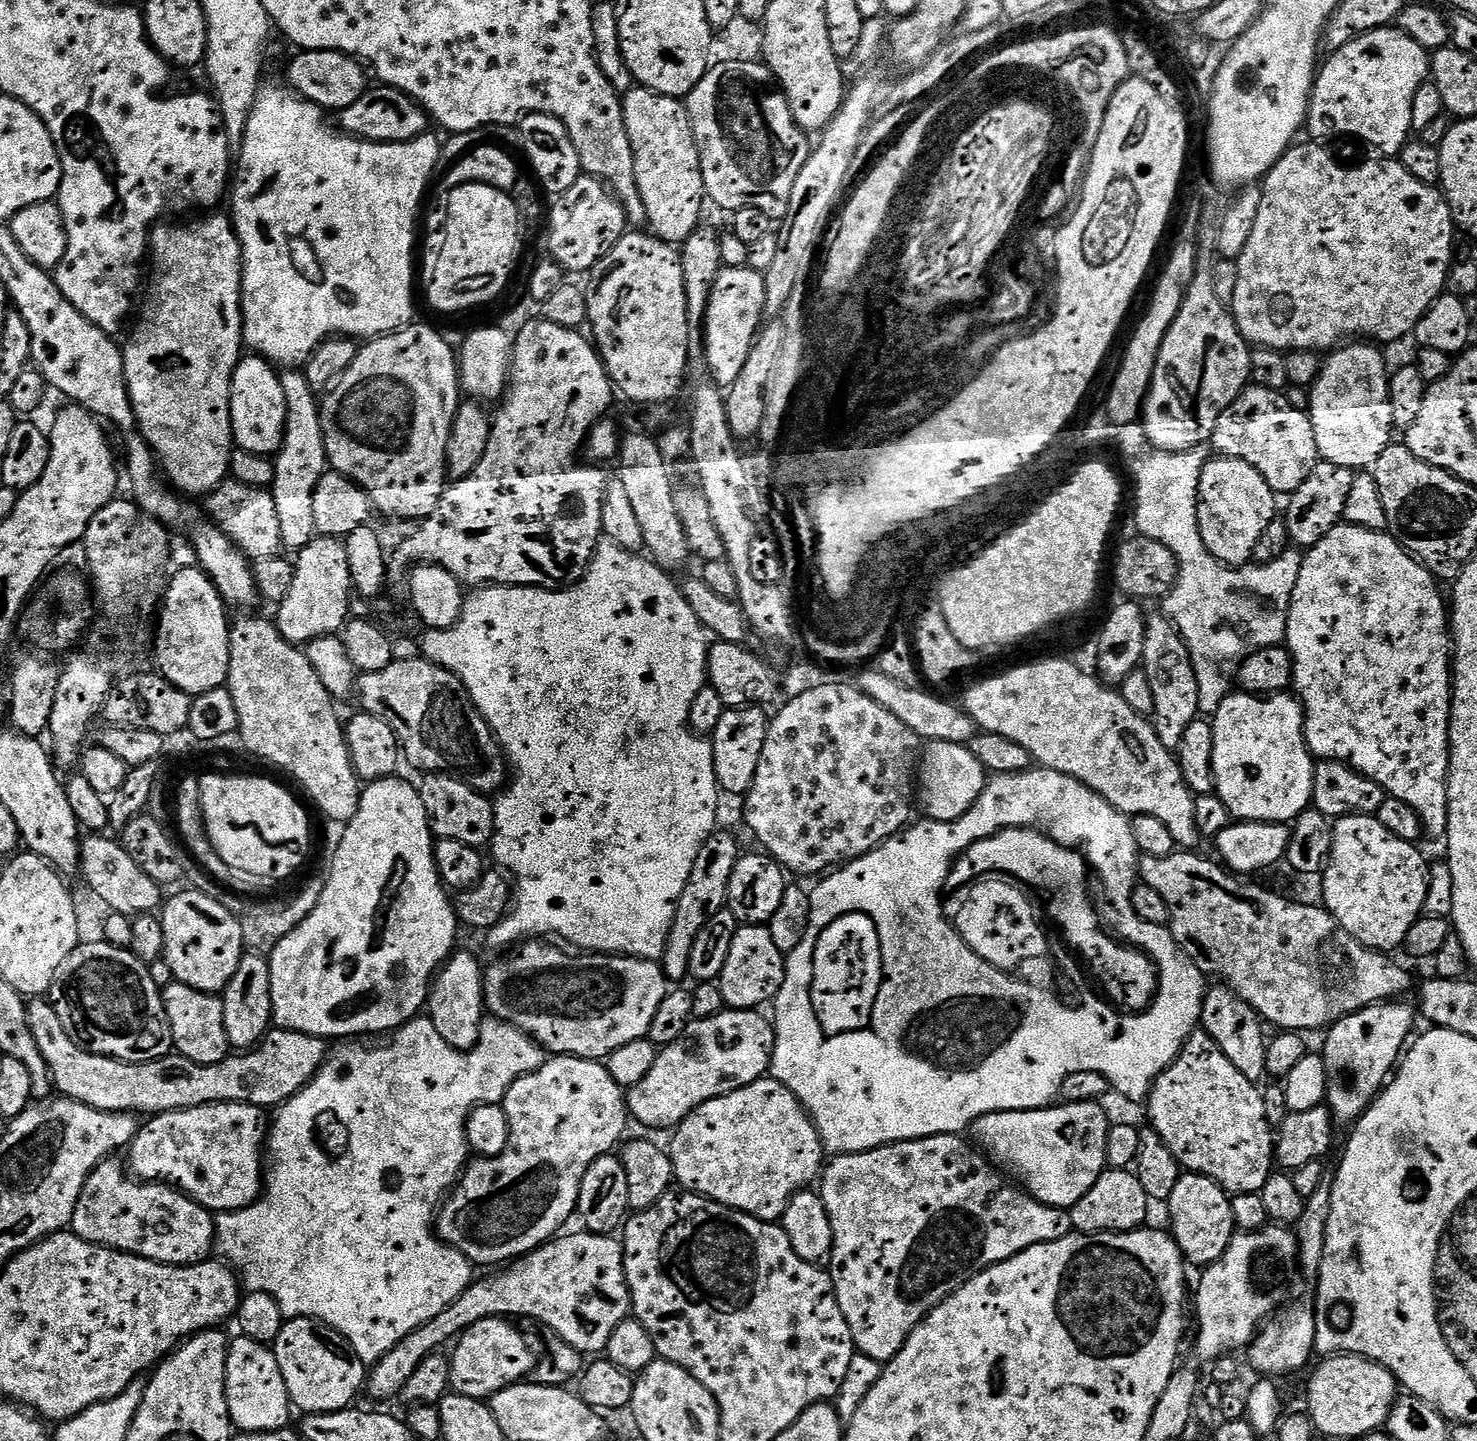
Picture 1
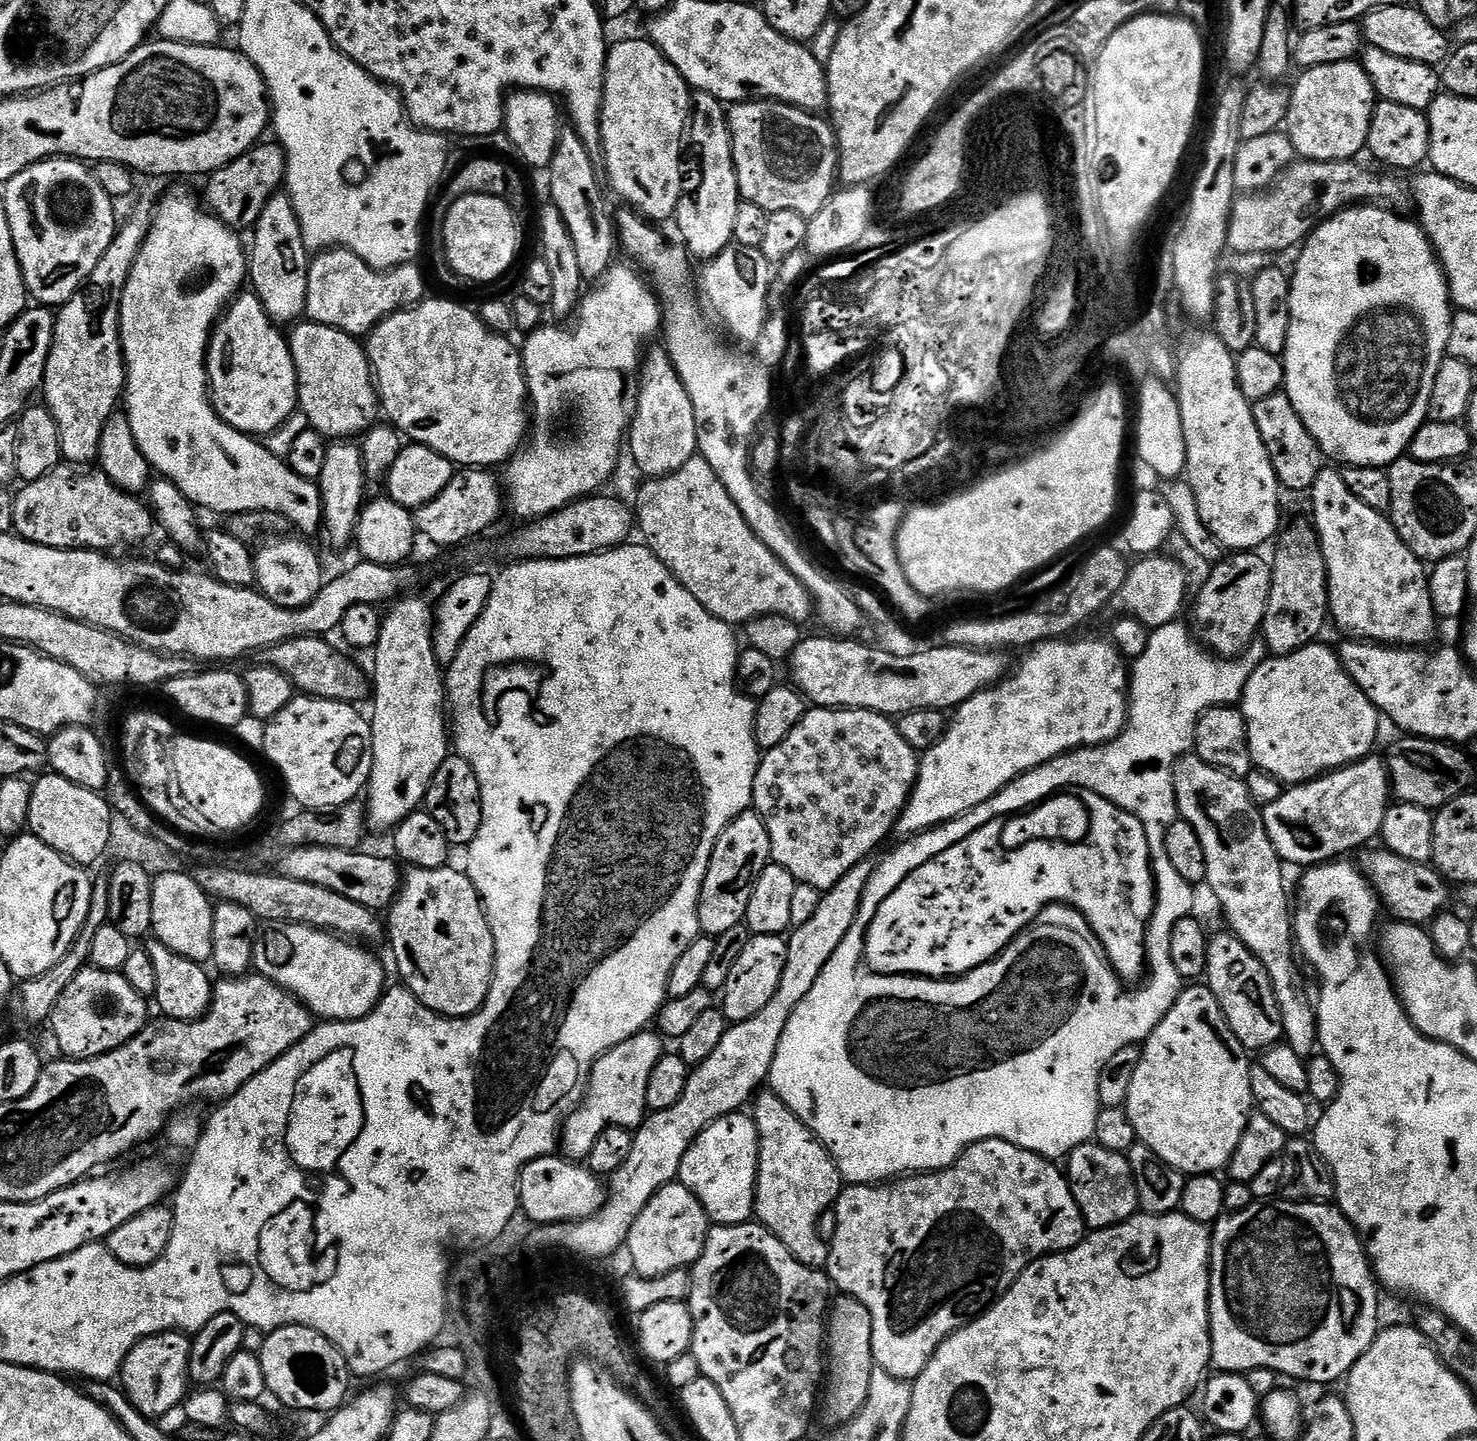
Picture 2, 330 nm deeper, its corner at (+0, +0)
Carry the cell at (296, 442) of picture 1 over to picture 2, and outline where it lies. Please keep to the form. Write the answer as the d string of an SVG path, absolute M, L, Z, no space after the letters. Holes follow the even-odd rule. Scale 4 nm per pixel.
M277 194L266 202L258 222L254 226L256 237L250 244L248 276L251 291L262 302L266 314L277 326L292 326L305 315L306 286L310 253L304 239L292 199L287 194Z

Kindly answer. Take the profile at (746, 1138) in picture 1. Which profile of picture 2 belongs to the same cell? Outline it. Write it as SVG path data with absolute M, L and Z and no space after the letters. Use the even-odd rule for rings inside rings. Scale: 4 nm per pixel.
M747 1111L731 1112L706 1126L692 1140L680 1163L678 1180L698 1198L713 1225L746 1224L754 1216L759 1161L760 1139L755 1121Z

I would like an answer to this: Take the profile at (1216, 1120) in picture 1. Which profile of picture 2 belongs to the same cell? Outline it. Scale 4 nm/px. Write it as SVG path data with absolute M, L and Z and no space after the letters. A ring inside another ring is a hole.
M1207 986L1185 987L1174 1002L1174 1006L1170 1006L1166 1018L1162 1018L1162 1022L1158 1022L1158 1026L1148 1035L1148 1039L1143 1041L1140 1048L1138 1070L1134 1070L1134 1079L1130 1082L1130 1094L1126 1105L1130 1122L1134 1122L1137 1141L1146 1145L1150 1150L1154 1150L1154 1154L1158 1154L1158 1158L1162 1158L1162 1162L1166 1162L1174 1170L1183 1172L1185 1177L1206 1176L1227 1169L1234 1150L1238 1150L1238 1142L1242 1142L1242 1134L1246 1130L1248 1120L1254 1111L1252 1087L1250 1086L1250 1074L1253 1065L1248 1064L1248 1059L1250 1059L1249 1053L1238 1042L1238 1038L1234 1038L1222 1010L1218 1006L1218 998L1214 998L1214 994Z

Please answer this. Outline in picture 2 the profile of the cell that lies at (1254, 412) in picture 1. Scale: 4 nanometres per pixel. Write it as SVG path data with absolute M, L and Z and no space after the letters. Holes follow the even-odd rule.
M1279 390L1269 397L1255 401L1252 413L1254 426L1258 426L1258 434L1262 434L1262 442L1266 446L1266 454L1270 454L1277 480L1287 491L1289 488L1292 492L1307 493L1320 473L1322 453L1310 430L1306 430L1302 418L1298 418L1298 410L1294 410L1288 395Z

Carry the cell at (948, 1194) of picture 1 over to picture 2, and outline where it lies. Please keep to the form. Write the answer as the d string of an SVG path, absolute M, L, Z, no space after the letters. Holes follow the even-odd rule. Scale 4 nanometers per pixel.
M983 1140L971 1144L951 1166L938 1172L909 1174L882 1184L849 1184L841 1191L834 1205L836 1229L833 1230L832 1236L830 1235L826 1275L835 1287L836 1284L840 1287L839 1291L843 1295L853 1296L870 1312L872 1358L875 1367L899 1380L915 1381L938 1350L938 1346L942 1346L944 1339L992 1307L1000 1293L1006 1291L1035 1260L1058 1252L1069 1252L1080 1244L1086 1235L1082 1210L1078 1210L1078 1202L1070 1190L1067 1175L1056 1168L1059 1167L1044 1156L1034 1154L1030 1150L1022 1150L1005 1140Z

